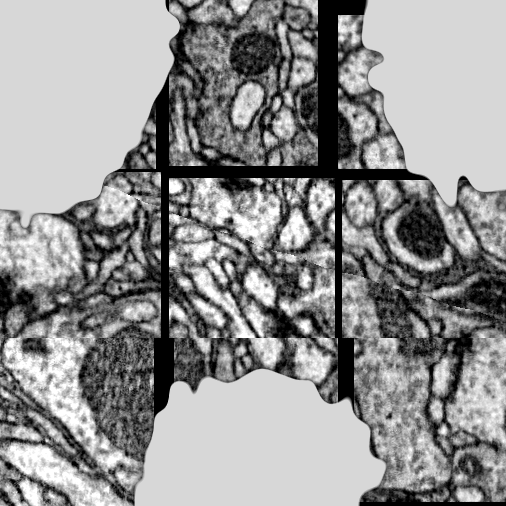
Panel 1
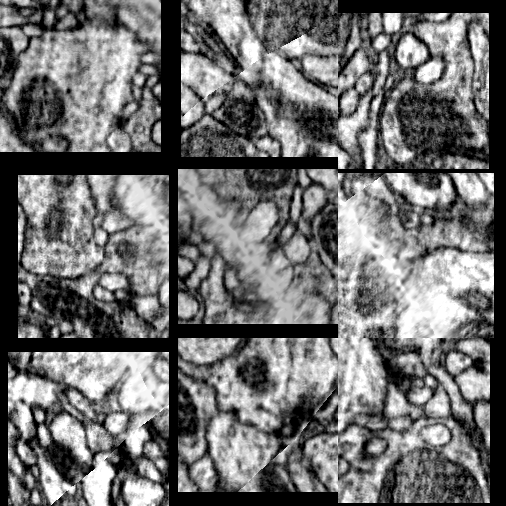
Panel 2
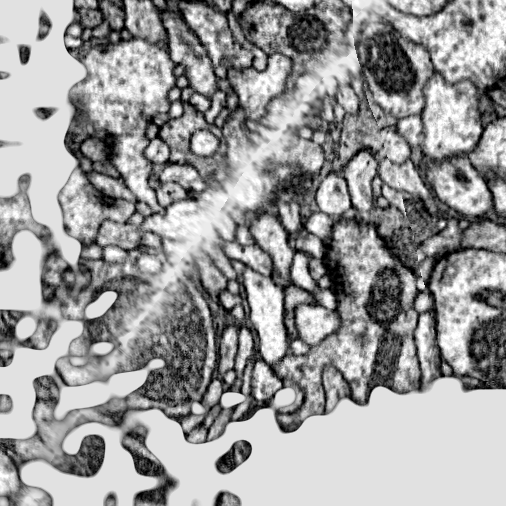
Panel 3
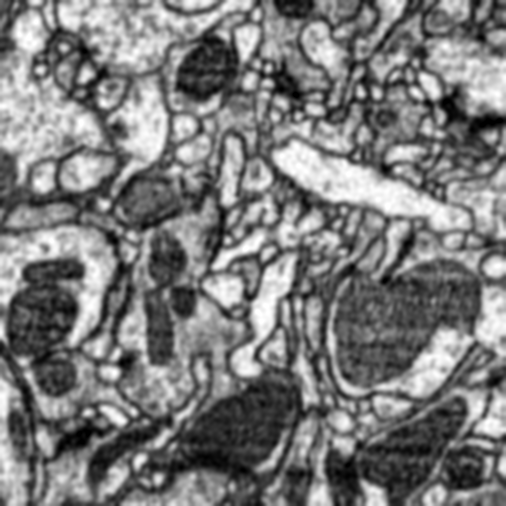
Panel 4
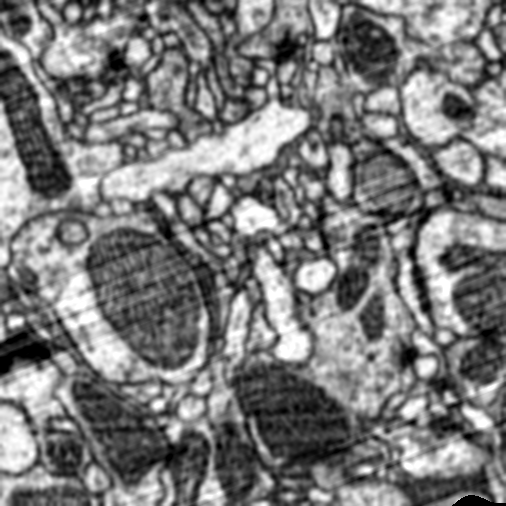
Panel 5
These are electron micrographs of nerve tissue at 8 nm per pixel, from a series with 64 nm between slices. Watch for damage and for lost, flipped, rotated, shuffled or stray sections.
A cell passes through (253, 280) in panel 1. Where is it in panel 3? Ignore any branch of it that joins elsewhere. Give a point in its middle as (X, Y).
(268, 232)

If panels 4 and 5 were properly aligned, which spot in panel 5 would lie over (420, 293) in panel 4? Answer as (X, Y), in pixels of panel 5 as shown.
(146, 259)

